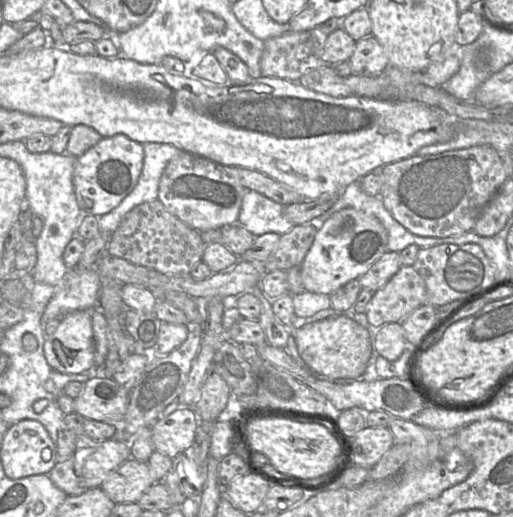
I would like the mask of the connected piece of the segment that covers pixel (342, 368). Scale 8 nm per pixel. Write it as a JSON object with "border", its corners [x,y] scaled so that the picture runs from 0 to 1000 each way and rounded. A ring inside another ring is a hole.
{"border":[[[661,605],[645,613],[596,627],[567,640],[579,677],[600,714],[639,735],[700,733],[710,723],[725,685],[725,650],[682,605]]]}

